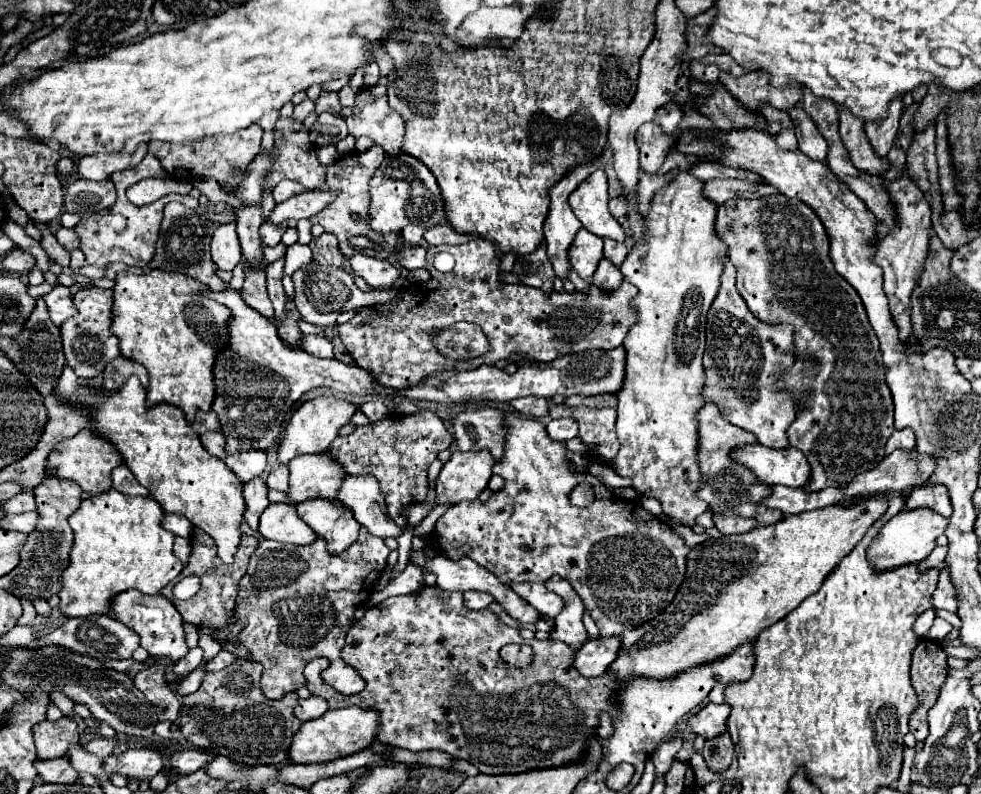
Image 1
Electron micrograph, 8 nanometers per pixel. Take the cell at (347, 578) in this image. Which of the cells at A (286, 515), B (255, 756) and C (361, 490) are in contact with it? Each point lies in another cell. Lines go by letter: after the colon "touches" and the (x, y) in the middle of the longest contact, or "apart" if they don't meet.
A: touches (289, 543)
B: touches (261, 687)
C: touches (372, 534)

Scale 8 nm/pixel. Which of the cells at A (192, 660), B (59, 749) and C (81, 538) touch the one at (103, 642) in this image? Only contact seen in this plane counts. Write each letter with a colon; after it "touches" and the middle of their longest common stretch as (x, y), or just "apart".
A: apart
B: apart
C: touches (89, 617)

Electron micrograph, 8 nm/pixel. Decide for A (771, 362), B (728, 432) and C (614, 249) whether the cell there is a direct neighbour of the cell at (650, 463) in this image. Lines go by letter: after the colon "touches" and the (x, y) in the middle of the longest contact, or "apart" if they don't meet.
A: touches (704, 332)
B: touches (697, 459)
C: touches (624, 258)

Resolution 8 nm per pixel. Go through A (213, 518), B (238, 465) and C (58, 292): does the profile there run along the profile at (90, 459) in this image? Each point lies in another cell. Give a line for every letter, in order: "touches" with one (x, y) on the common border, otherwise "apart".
A: touches (110, 443)
B: apart
C: apart

